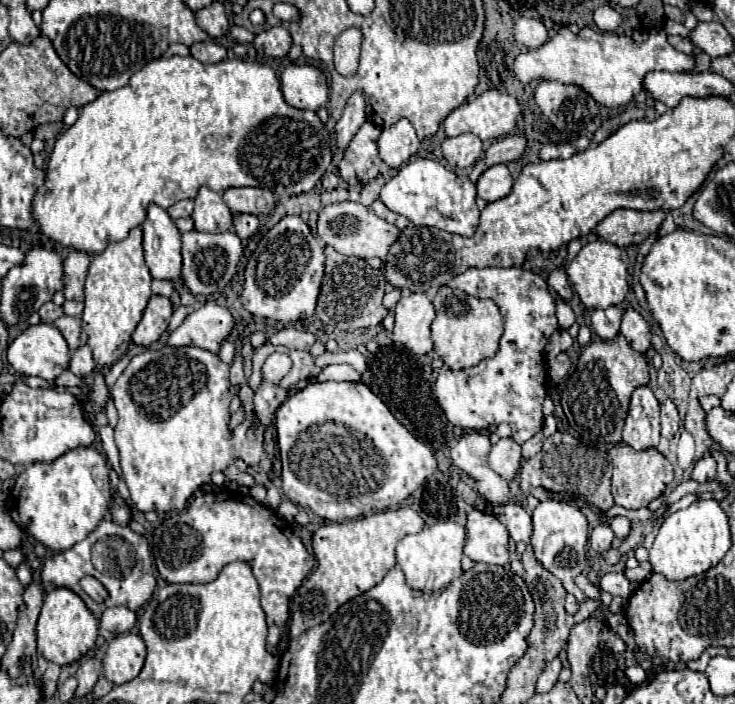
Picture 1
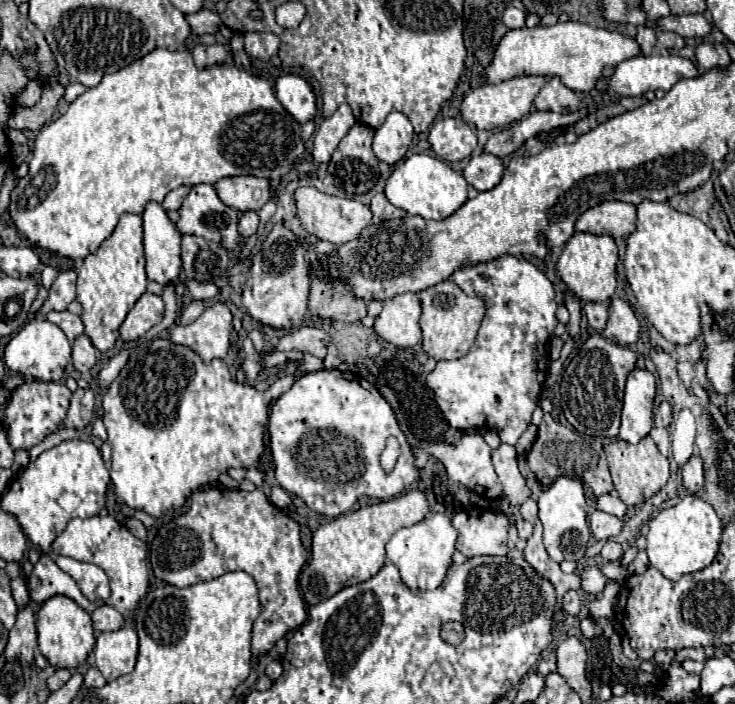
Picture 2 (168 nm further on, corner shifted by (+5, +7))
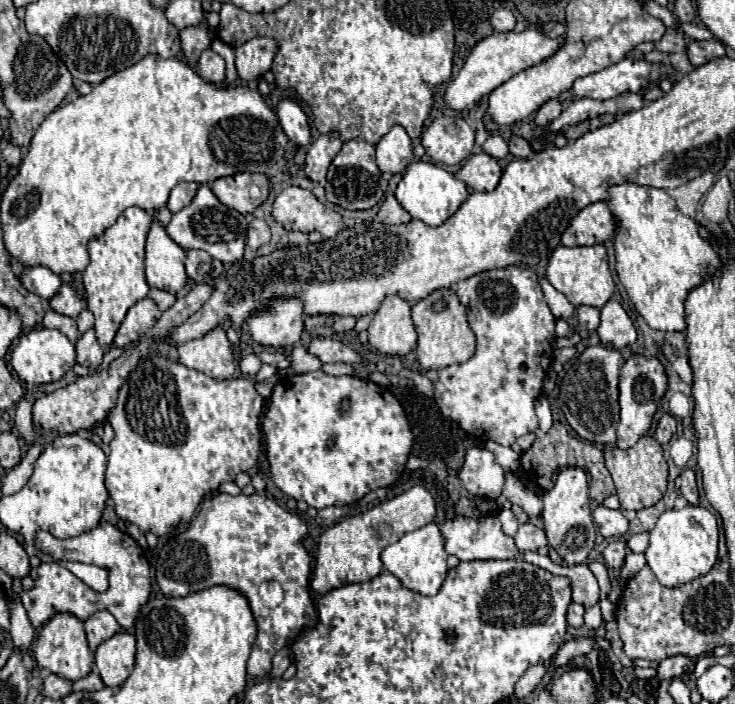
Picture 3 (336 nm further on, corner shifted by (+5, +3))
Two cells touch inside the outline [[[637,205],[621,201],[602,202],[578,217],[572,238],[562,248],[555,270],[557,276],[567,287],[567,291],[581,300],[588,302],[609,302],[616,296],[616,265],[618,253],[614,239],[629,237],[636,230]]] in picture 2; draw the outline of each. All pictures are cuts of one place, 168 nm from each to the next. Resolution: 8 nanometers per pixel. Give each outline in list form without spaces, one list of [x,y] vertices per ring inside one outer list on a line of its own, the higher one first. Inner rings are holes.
[[[614,200],[586,210],[576,220],[575,231],[627,238],[636,230],[636,221],[637,205]]]
[[[574,231],[572,238],[569,238],[562,248],[555,270],[571,295],[581,300],[582,304],[609,302],[613,296],[616,296],[617,292],[614,290],[616,284],[619,286],[616,274],[619,249],[614,239],[605,234]]]

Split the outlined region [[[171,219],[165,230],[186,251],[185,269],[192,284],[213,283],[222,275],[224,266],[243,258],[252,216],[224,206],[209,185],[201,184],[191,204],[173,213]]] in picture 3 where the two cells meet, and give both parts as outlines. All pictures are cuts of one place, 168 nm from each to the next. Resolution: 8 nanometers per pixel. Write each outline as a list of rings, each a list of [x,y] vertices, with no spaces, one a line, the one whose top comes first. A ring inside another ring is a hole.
[[[207,184],[198,187],[191,204],[172,214],[170,224],[165,230],[184,251],[204,250],[212,258],[223,262],[224,266],[235,264],[243,258],[246,248],[246,237],[252,216],[244,215],[238,210],[224,206]]]
[[[204,250],[186,251],[185,269],[192,284],[213,283],[223,273],[223,262],[212,258]]]

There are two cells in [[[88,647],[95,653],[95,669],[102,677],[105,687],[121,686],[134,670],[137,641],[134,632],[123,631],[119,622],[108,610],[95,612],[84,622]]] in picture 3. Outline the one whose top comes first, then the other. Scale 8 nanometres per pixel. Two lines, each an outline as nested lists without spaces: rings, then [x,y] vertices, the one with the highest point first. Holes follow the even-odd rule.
[[[108,610],[95,612],[84,622],[88,647],[96,653],[96,649],[102,642],[112,638],[117,632],[123,631],[119,622]]]
[[[120,631],[96,649],[95,669],[105,687],[121,686],[134,670],[137,641],[134,632]]]

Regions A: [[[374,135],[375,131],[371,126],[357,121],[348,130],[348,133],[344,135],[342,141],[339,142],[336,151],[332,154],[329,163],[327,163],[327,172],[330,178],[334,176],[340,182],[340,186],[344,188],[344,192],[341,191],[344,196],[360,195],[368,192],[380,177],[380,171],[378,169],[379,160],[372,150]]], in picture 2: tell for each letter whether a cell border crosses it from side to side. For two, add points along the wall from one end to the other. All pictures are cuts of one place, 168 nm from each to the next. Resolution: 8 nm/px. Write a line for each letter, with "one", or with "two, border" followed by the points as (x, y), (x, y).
A: one

